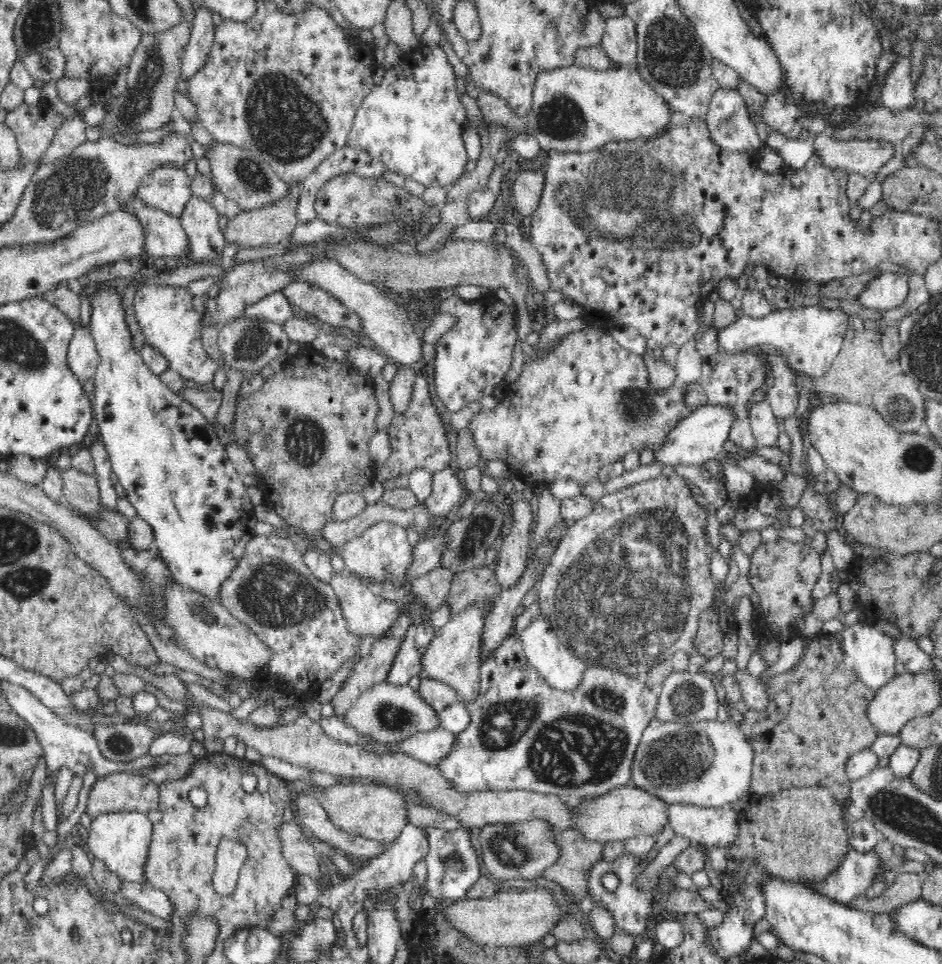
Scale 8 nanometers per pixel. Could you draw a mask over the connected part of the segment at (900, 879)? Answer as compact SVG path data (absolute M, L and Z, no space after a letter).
M896 874L894 883L881 896L872 900L860 896L849 906L864 912L890 912L921 899L922 892L923 875Z

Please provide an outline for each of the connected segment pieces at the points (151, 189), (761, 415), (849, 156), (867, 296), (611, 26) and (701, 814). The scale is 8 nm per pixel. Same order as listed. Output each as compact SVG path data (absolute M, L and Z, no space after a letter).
M158 168L141 180L136 195L148 205L180 218L192 198L191 178L179 168Z
M765 399L760 400L760 402L752 402L749 418L753 436L757 440L758 445L775 446L781 426L780 420L774 417L770 404Z
M829 129L811 138L814 150L818 151L824 163L832 167L846 169L848 174L860 174L874 177L888 162L898 154L893 142L884 139L858 140L846 142L833 140Z
M878 271L878 274L867 282L855 301L866 308L894 308L898 304L892 302L902 304L908 291L907 280L902 274Z
M623 14L621 17L607 19L600 46L614 64L635 65L639 45L636 23L632 17Z
M672 803L668 808L668 818L676 836L709 849L715 846L726 848L739 833L737 813L730 807L706 808Z

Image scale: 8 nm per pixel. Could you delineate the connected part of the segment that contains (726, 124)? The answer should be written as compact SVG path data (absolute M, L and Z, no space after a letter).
M719 86L709 102L704 119L707 122L709 139L728 152L759 152L763 143L758 137L758 132L750 119L749 108L736 88Z

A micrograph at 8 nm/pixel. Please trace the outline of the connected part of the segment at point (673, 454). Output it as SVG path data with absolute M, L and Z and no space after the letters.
M707 406L690 412L686 418L682 418L670 434L666 436L662 444L652 451L652 463L660 464L660 467L675 465L702 465L711 459L719 459L724 452L723 446L729 438L732 417L730 411L720 406Z

